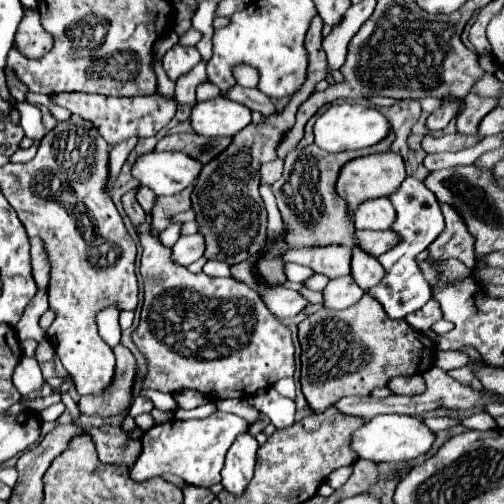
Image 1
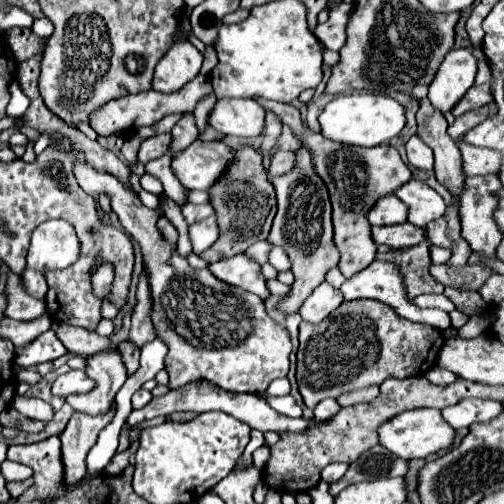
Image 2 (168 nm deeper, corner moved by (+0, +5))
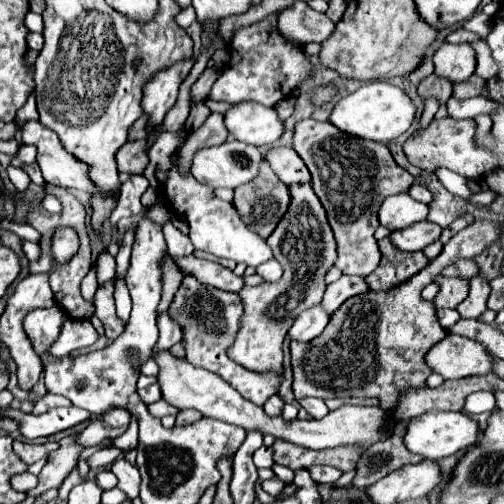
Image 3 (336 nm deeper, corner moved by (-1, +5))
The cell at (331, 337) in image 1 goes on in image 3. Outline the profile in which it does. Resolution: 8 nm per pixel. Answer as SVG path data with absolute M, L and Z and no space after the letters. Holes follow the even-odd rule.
M486 220L472 222L468 228L460 230L456 236L452 236L450 242L442 248L442 252L434 260L430 260L428 266L424 270L420 270L416 276L394 286L390 292L388 290L382 290L382 292L366 290L364 294L348 298L334 312L328 326L324 328L324 332L316 340L310 340L308 344L290 344L292 370L294 370L294 386L292 388L294 388L296 400L306 398L306 396L316 396L322 400L326 400L326 398L350 398L350 396L356 396L356 398L374 396L380 400L382 408L392 408L398 404L400 394L404 390L426 388L426 378L430 376L430 372L428 372L428 366L424 364L424 356L434 344L438 344L442 338L446 338L448 332L438 324L434 304L426 302L420 296L420 292L446 266L454 264L460 258L478 256L486 246L490 246L494 240L498 240L500 234L502 234L502 230L494 222L486 222Z

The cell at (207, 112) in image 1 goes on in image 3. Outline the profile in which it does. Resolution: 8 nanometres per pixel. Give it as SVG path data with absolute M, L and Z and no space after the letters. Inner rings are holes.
M240 102L226 112L228 132L242 142L252 146L274 144L282 132L284 122L278 118L274 108L260 106L258 102Z

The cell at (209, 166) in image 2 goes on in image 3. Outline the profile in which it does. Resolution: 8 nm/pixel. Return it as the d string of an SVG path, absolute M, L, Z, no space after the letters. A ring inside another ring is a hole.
M224 142L194 154L192 176L212 188L238 188L254 180L260 172L264 156L256 146L246 142Z

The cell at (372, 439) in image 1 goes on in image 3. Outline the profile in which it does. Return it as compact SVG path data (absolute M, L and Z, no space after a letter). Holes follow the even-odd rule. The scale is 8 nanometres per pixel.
M426 412L408 420L404 444L408 446L410 452L422 454L424 458L430 458L430 460L440 460L460 450L466 450L470 446L476 446L480 436L482 436L482 430L478 422L464 412Z

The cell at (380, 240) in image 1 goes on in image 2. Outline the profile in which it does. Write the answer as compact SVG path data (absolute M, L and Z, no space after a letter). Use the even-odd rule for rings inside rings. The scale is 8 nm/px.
M407 222L371 228L371 236L377 246L389 246L389 248L407 248L425 240L423 228L415 228L413 224Z

